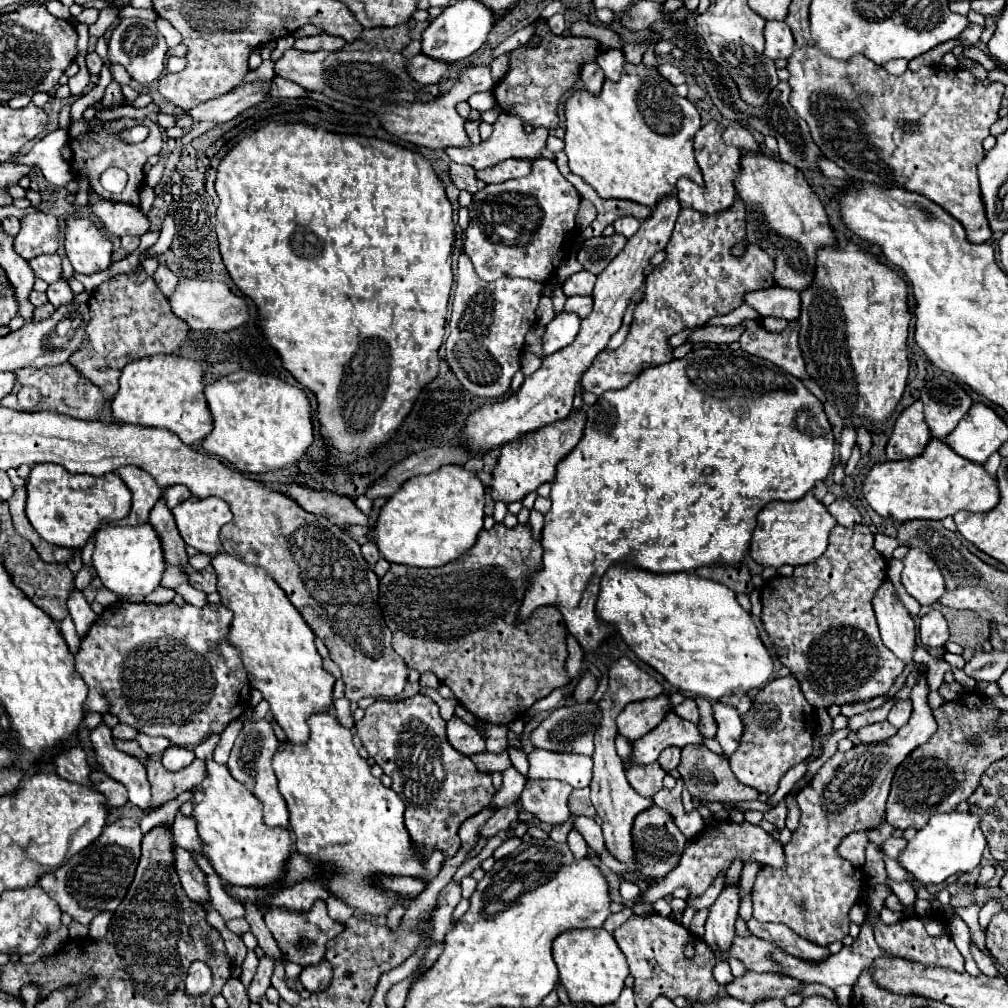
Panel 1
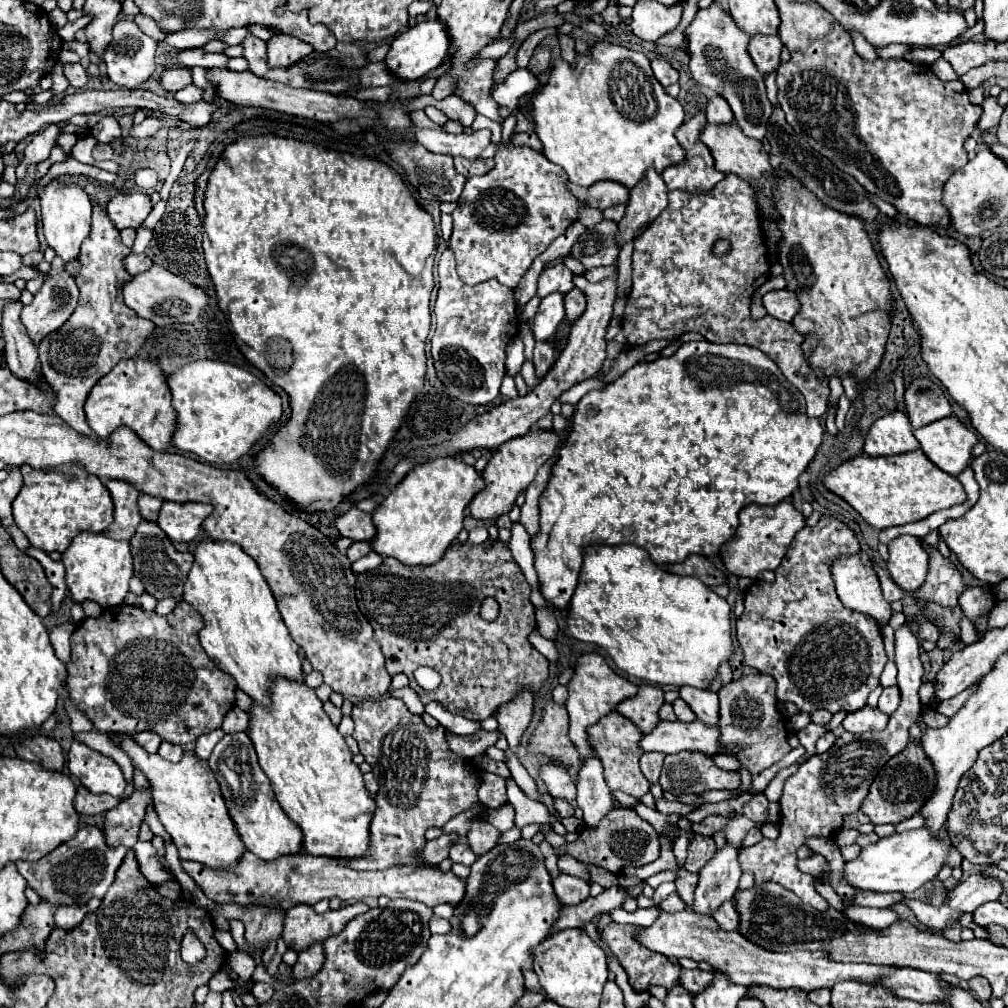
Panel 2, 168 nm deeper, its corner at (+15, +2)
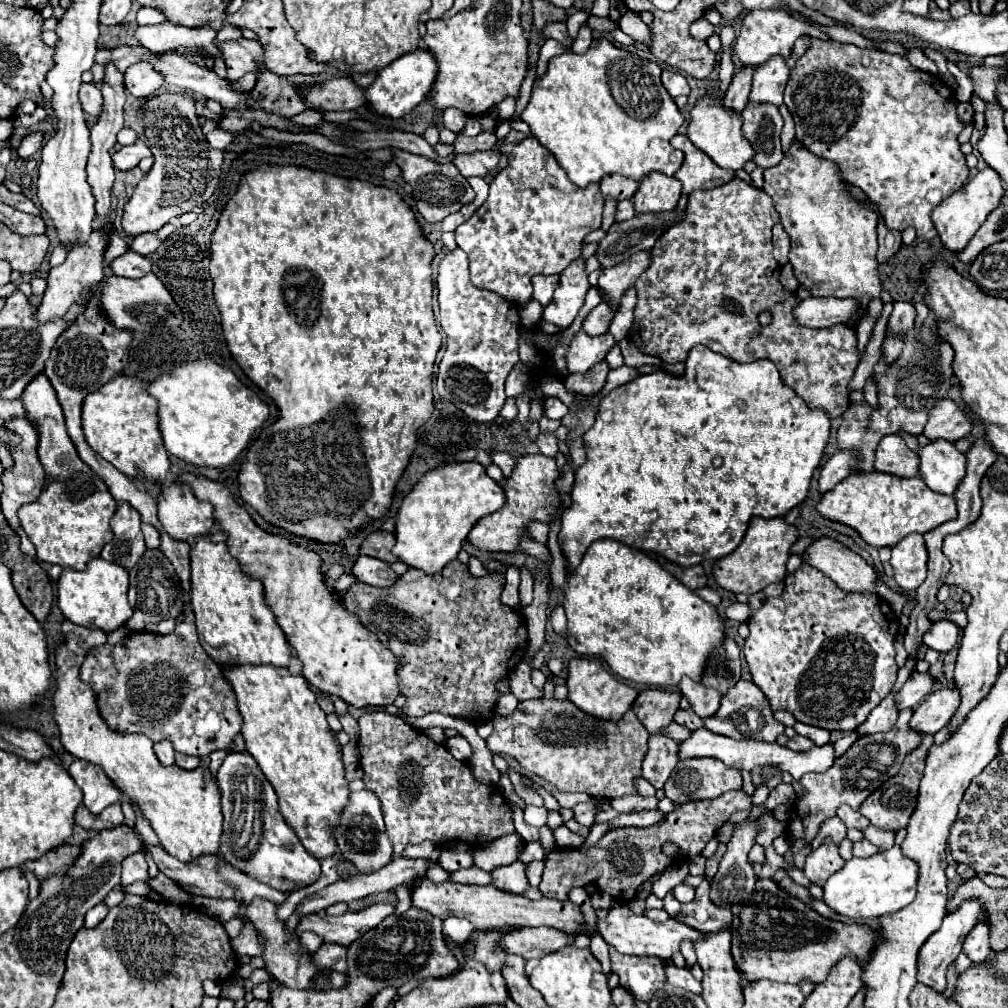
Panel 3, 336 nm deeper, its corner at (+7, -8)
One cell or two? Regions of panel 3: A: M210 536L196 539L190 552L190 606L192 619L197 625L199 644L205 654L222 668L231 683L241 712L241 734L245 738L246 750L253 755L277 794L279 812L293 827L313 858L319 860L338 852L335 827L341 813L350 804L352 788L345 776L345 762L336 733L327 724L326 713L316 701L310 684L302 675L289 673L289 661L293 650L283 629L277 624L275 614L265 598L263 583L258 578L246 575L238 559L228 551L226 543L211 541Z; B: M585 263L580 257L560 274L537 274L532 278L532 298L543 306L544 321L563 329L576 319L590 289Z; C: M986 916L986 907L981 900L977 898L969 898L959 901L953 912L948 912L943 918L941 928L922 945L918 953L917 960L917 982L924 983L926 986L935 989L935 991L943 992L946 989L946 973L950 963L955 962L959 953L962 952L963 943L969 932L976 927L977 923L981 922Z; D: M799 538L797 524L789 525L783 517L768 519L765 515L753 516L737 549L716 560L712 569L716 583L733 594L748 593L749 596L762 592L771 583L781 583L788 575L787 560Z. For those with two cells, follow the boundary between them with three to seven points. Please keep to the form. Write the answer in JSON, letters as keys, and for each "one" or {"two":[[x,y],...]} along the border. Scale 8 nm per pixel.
{"A":{"two":[[286,668],[268,664],[240,664],[222,669]]},"B":{"two":[[560,274],[559,285],[545,307]]},"C":"one","D":"one"}

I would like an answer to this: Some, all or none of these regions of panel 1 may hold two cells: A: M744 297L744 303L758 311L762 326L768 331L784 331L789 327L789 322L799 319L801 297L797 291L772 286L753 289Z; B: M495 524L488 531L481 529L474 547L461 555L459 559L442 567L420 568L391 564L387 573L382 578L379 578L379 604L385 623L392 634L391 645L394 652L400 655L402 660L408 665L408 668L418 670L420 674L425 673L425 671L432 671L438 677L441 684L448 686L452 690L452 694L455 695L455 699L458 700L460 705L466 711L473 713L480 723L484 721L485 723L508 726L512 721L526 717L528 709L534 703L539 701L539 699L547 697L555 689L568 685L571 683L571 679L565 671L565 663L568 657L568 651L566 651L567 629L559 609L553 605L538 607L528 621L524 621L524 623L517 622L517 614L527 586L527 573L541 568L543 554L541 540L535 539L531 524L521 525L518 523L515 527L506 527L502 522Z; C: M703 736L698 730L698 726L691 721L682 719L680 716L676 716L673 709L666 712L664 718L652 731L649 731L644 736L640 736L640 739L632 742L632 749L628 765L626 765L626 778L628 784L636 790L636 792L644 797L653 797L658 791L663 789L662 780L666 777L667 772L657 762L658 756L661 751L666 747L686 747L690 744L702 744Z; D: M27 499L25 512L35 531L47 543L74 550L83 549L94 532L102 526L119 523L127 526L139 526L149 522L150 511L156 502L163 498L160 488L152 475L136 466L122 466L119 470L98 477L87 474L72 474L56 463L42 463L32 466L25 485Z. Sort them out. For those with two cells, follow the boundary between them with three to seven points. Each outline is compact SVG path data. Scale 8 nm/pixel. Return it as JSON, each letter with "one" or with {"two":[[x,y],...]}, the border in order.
{"A":{"two":[[761,318],[764,316],[783,317],[789,321]]},"B":"one","C":{"two":[[656,761],[647,764],[628,764]]},"D":{"two":[[115,472],[125,484],[130,494],[129,511],[124,518],[117,522]]}}

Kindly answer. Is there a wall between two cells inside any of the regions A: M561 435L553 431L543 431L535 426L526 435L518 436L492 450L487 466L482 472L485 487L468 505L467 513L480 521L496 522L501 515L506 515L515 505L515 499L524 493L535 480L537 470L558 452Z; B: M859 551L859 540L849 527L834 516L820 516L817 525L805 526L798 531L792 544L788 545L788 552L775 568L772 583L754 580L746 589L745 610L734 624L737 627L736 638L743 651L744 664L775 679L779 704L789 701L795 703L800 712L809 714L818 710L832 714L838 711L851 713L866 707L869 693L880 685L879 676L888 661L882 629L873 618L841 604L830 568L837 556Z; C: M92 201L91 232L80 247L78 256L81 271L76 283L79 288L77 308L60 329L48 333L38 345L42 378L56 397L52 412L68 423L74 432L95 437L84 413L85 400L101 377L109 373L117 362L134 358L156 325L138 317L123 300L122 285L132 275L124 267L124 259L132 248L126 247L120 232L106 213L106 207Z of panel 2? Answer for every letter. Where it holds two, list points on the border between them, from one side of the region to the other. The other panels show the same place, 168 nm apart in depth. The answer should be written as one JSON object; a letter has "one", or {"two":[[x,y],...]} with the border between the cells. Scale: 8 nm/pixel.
{"A":"one","B":"one","C":"one"}

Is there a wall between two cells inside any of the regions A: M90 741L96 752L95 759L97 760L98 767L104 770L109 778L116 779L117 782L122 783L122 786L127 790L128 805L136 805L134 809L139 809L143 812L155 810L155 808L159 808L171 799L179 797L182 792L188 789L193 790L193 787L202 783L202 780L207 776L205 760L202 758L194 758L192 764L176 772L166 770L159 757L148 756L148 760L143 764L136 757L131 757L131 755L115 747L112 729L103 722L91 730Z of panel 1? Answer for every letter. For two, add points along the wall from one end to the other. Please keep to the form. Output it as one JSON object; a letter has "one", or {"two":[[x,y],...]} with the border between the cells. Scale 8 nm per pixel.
{"A":{"two":[[145,764],[146,778],[150,786],[149,809]]}}

